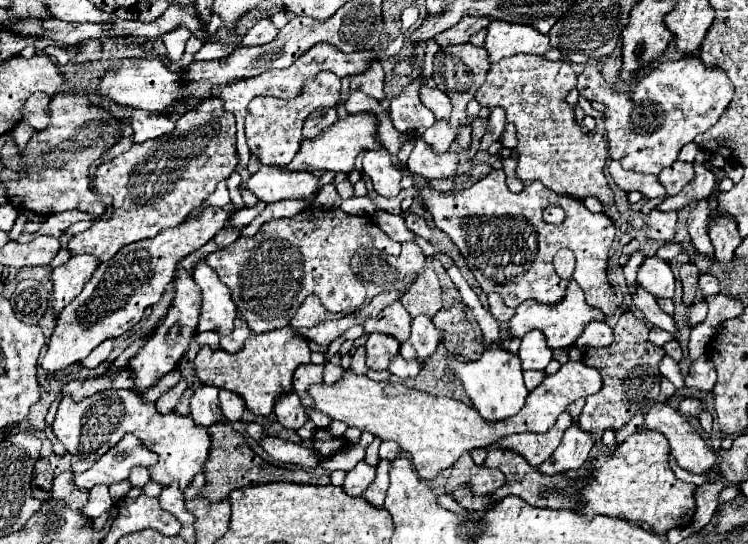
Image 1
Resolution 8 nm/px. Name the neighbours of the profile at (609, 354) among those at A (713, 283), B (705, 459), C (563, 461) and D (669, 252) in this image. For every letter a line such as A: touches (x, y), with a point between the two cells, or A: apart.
A: apart
B: touches (651, 406)
C: touches (587, 431)
D: apart

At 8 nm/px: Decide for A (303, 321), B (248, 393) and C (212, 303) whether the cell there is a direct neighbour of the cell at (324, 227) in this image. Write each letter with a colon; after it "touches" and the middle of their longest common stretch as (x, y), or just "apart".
A: touches (320, 302)
B: touches (271, 330)
C: touches (223, 283)

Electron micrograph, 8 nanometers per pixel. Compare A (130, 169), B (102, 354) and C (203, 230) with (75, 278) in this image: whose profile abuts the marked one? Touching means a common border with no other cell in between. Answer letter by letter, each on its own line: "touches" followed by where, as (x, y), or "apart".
A: touches (88, 254)
B: apart
C: touches (79, 292)

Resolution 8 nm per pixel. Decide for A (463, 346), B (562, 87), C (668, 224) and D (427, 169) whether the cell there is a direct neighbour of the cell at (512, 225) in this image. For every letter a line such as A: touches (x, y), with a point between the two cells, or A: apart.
A: apart
B: touches (554, 191)
C: apart
D: touches (416, 174)

